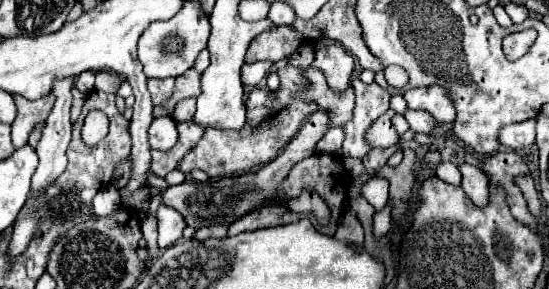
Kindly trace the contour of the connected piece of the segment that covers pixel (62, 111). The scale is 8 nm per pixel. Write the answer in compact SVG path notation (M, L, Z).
M75 76L73 78L61 78L57 82L53 82L53 88L51 88L51 94L55 96L55 104L53 104L53 110L49 114L49 118L45 120L45 128L43 128L43 134L41 134L41 140L37 142L37 156L39 156L39 166L33 174L33 184L31 184L31 196L37 196L39 192L47 190L47 186L51 186L59 176L61 172L65 170L67 166L67 148L69 148L69 140L71 140L71 122L69 122L69 110L71 110L71 88L75 84Z

